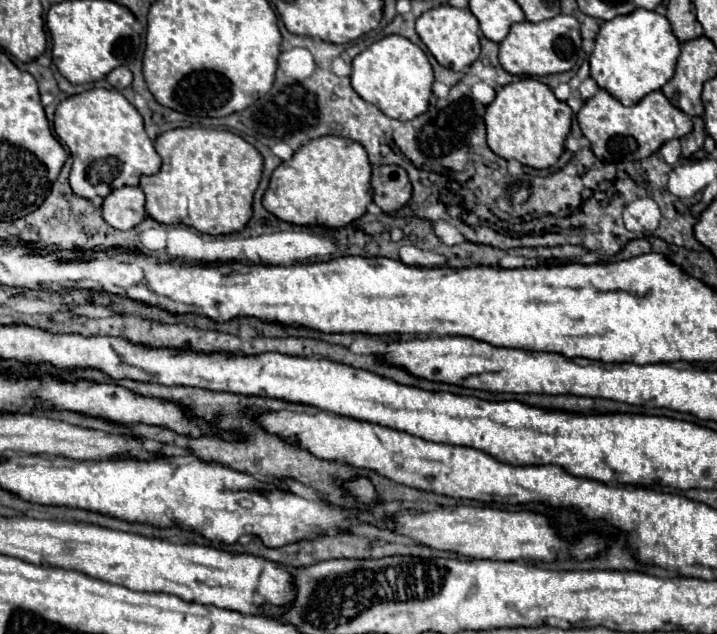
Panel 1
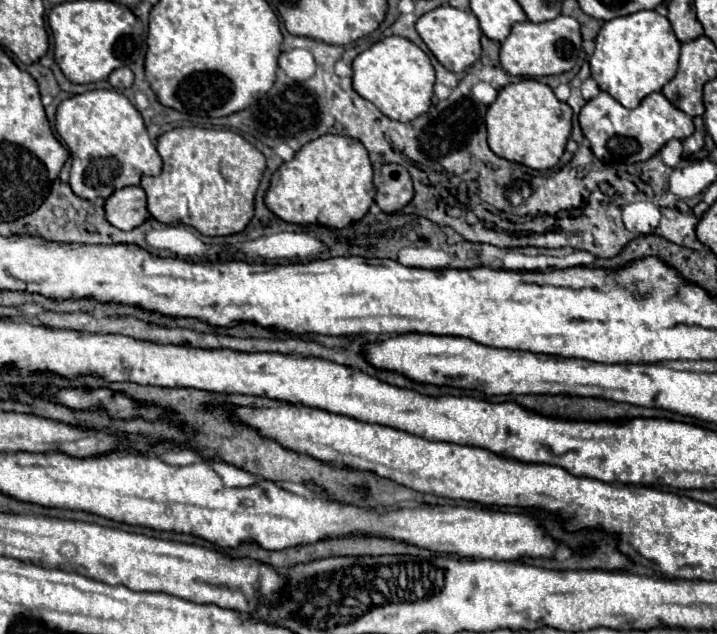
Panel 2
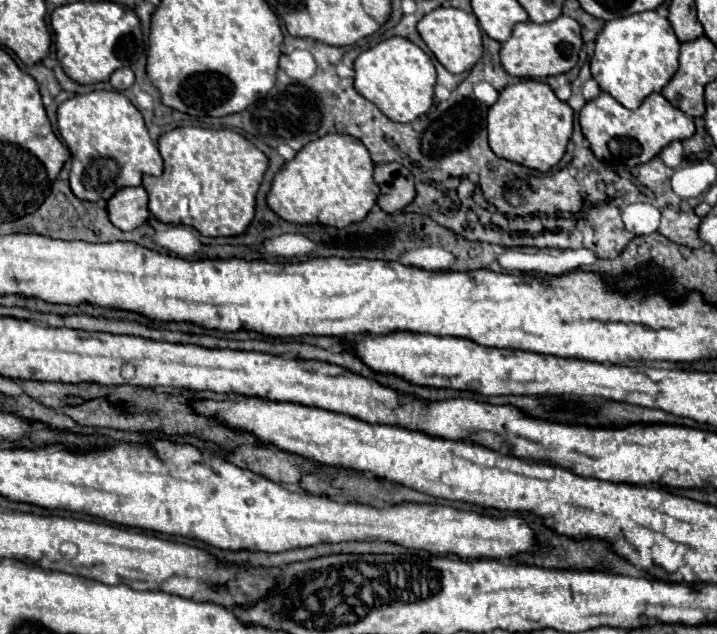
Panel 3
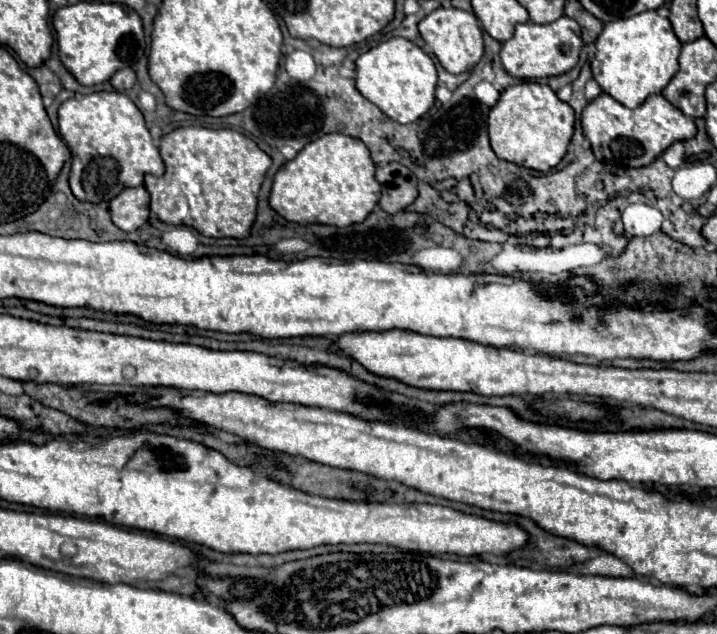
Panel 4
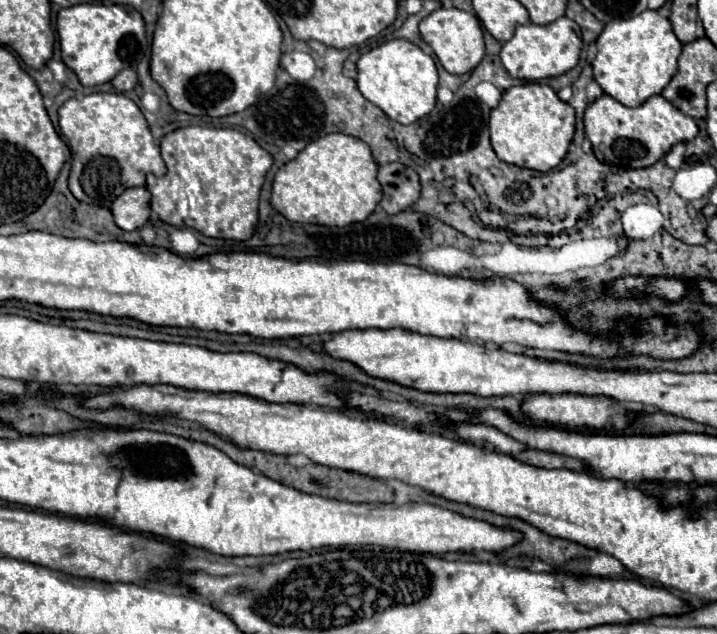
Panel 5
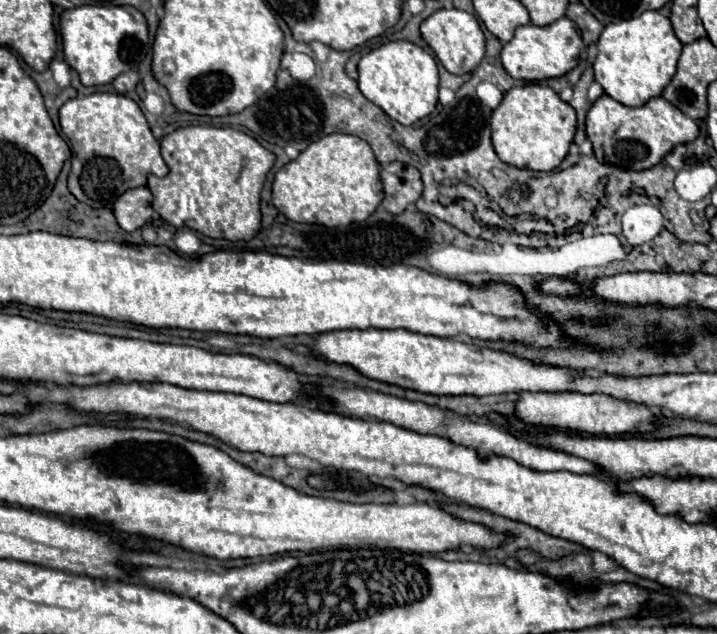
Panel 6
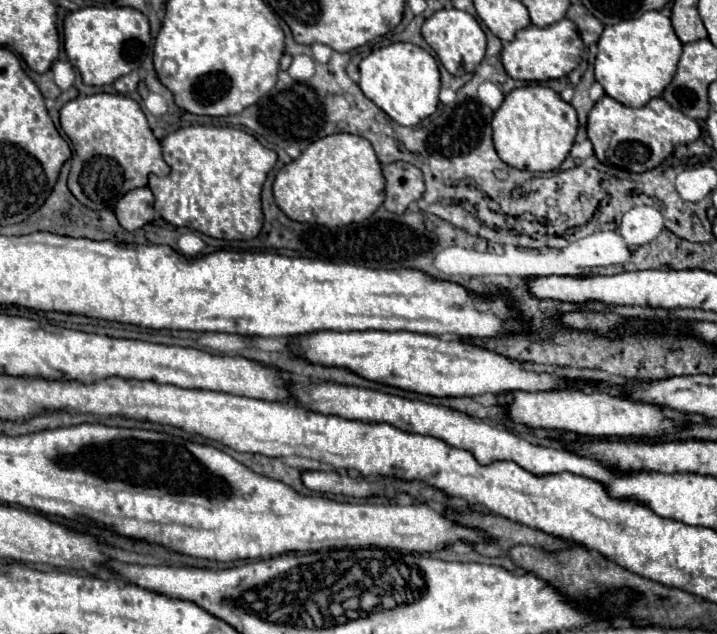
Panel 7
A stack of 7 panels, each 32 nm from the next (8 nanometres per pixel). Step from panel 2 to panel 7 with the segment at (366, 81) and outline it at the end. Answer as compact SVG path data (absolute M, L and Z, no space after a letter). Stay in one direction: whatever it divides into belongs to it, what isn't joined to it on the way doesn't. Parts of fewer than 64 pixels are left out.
M396 42L374 50L360 62L360 88L400 126L416 126L436 112L440 92L438 62L416 44Z

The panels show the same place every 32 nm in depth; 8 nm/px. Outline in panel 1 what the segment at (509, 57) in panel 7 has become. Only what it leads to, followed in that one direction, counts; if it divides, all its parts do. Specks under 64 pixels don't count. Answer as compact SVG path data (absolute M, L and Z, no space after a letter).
M558 14L544 22L518 22L512 24L510 34L500 42L500 64L514 76L548 76L570 70L576 64L580 50L580 24L574 16Z

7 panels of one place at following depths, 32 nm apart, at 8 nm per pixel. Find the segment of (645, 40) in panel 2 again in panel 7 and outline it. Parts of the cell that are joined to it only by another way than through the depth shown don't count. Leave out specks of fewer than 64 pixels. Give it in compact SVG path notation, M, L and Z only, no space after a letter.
M650 10L640 18L622 20L604 28L598 40L598 56L594 64L596 82L602 84L608 96L624 106L642 108L652 98L658 98L672 82L680 54L682 42L678 40L670 18L658 10Z

